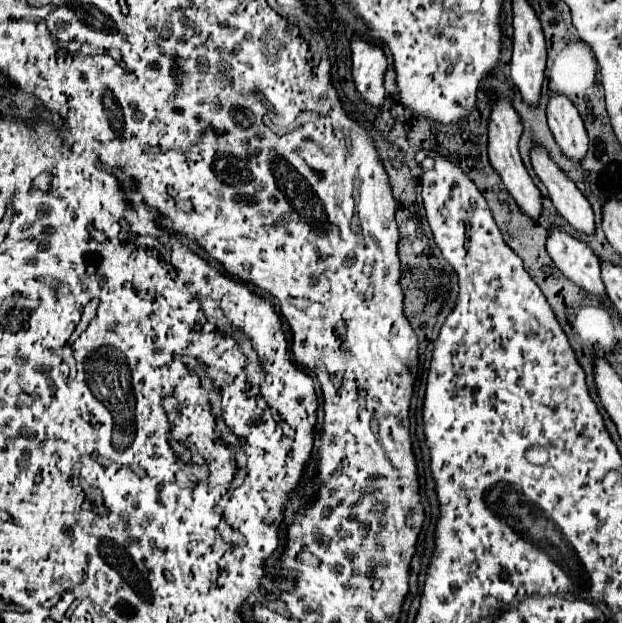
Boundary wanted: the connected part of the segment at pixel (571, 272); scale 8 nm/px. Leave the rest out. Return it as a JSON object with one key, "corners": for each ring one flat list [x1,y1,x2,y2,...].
{"corners":[[552,225,546,237,546,251,552,257,554,265,576,285,584,287,596,297,606,295,602,279,600,279,600,265,594,251,584,243,574,239,562,227]]}

